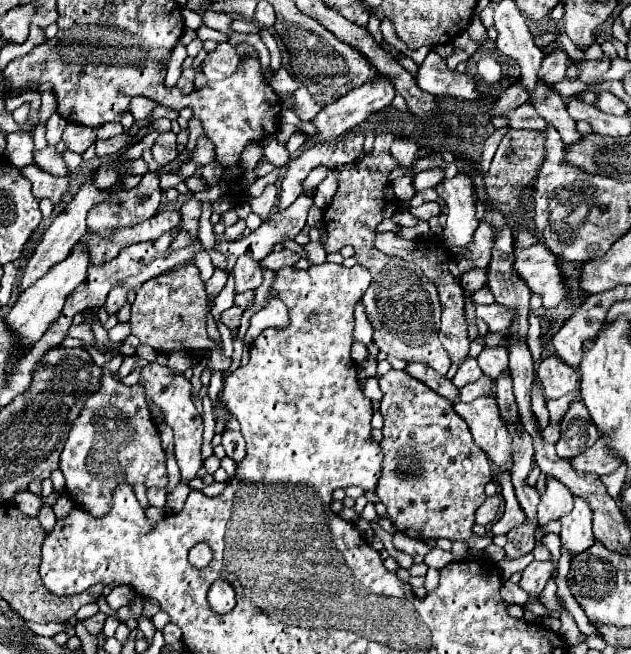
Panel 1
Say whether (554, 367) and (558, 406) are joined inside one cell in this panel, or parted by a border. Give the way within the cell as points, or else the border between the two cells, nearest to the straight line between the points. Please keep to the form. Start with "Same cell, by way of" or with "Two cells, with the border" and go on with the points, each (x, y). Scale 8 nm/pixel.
Two cells, with the border (547, 400), (564, 397), (565, 395), (568, 395), (568, 393), (573, 393), (573, 391), (579, 389)

